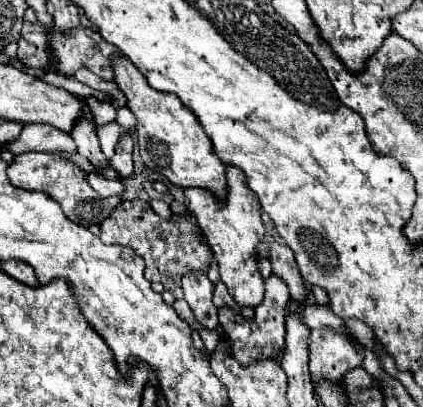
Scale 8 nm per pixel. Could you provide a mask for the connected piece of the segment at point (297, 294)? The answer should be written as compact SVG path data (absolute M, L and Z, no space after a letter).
M282 246L276 254L270 254L272 262L272 272L278 274L290 288L290 296L294 300L304 300L304 286L302 286L302 276L298 272L298 266L294 262L294 254L288 246Z

